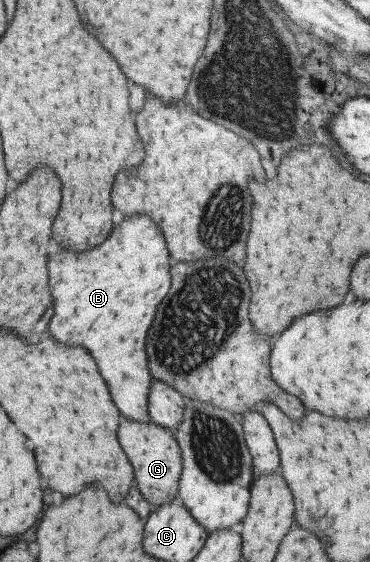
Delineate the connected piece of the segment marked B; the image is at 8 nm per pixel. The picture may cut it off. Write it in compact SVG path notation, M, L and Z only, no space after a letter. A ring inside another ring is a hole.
M147 216L121 222L113 234L91 252L57 252L47 262L53 318L49 334L67 346L81 346L97 364L111 400L121 416L148 422L149 372L145 358L145 332L155 308L169 290L169 260L165 240Z

